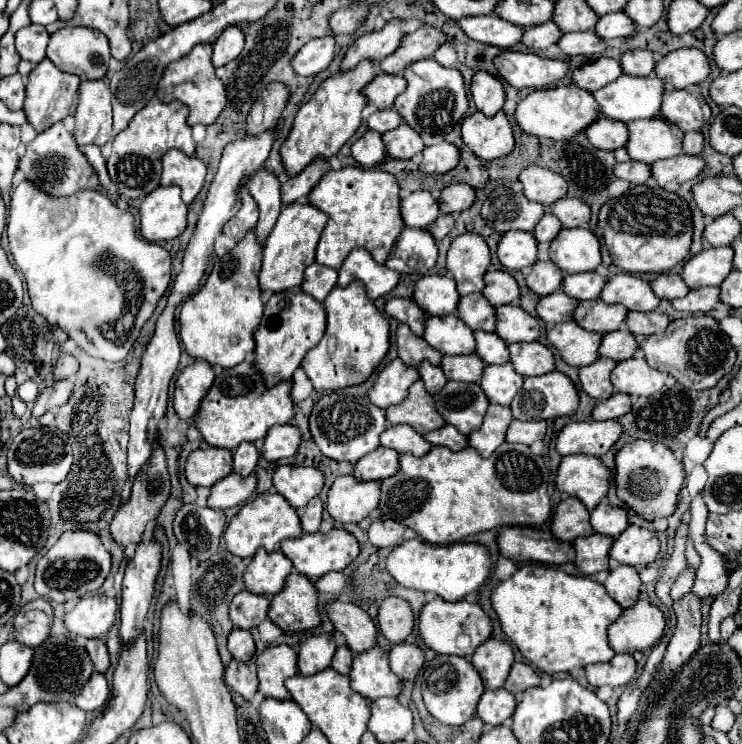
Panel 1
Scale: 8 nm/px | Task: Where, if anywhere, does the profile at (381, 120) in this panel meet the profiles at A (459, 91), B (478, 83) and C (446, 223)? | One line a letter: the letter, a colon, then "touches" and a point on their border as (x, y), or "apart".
A: touches (399, 113)
B: apart
C: apart

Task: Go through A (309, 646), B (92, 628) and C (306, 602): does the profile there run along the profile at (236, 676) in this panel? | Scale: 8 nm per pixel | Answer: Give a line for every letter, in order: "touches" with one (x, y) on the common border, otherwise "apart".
A: apart
B: apart
C: apart

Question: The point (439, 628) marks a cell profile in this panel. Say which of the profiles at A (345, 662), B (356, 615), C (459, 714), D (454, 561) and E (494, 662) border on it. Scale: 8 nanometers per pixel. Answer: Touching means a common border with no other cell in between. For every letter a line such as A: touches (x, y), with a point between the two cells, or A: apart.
A: apart
B: apart
C: touches (453, 654)
D: touches (449, 601)
E: touches (478, 647)

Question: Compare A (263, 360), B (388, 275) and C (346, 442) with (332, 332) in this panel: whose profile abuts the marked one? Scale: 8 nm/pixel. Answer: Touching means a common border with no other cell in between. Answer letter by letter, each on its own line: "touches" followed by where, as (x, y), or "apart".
A: touches (321, 336)
B: touches (361, 283)
C: touches (332, 390)

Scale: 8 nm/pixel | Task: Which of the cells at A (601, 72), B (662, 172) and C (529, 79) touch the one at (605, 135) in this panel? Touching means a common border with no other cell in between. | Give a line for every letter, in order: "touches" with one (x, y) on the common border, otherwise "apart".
A: apart
B: apart
C: apart

